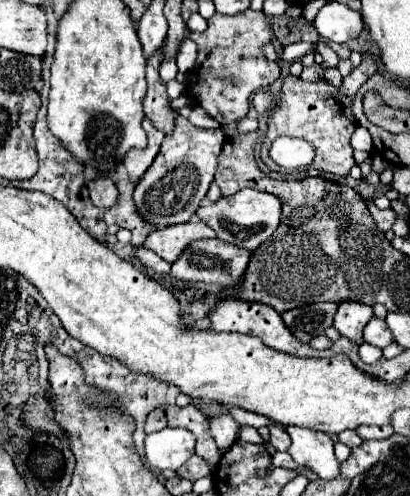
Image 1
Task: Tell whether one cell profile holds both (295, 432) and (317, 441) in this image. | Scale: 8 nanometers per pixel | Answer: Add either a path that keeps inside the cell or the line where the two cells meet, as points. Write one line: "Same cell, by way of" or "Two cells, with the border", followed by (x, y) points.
Same cell, by way of (306, 436)

